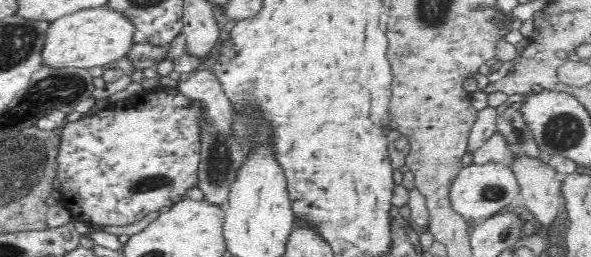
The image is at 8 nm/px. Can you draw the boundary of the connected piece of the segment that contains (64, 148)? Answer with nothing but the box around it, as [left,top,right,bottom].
[57,87,200,227]

